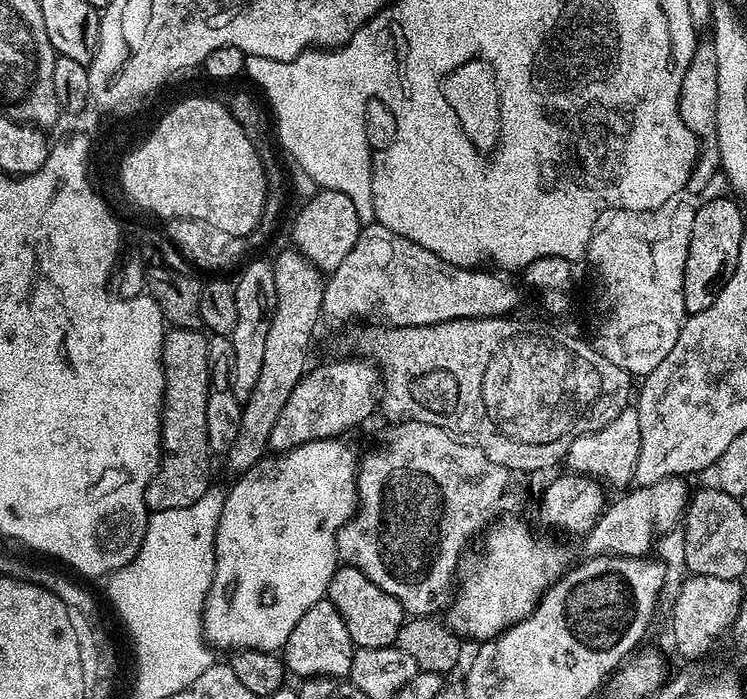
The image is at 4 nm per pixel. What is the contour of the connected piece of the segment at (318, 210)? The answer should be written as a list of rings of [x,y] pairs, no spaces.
[[[325,188],[315,193],[300,208],[296,221],[292,224],[292,240],[297,252],[311,262],[321,273],[331,274],[342,263],[342,258],[354,250],[354,242],[358,242],[358,234],[362,227],[358,218],[358,210],[354,210],[354,202],[346,198],[338,190]]]

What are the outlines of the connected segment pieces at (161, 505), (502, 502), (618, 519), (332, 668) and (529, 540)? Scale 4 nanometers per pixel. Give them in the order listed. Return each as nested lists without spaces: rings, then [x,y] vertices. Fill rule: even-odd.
[[[172,328],[164,333],[164,349],[162,350],[164,410],[160,425],[160,469],[146,486],[144,501],[149,513],[178,510],[178,506],[190,506],[198,502],[198,498],[202,498],[202,494],[206,494],[206,490],[213,483],[211,472],[214,456],[208,450],[208,439],[206,438],[206,402],[210,391],[208,342],[209,337],[203,331],[194,328]]]
[[[406,420],[393,423],[391,427],[384,436],[384,445],[359,461],[356,514],[338,530],[336,554],[347,567],[362,570],[374,586],[382,586],[386,594],[398,598],[409,617],[431,617],[439,613],[436,611],[440,604],[436,600],[453,591],[456,567],[468,539],[479,537],[497,519],[499,512],[506,511],[515,502],[515,494],[508,489],[514,476],[498,466],[498,462],[490,462],[481,448],[463,444],[438,426]]]
[[[683,475],[667,476],[648,488],[639,486],[625,491],[621,500],[607,505],[587,536],[583,537],[588,556],[642,556],[653,551],[658,534],[673,531],[683,521],[684,510],[690,499],[690,487]]]
[[[328,599],[314,602],[302,618],[298,618],[298,626],[290,630],[290,638],[284,643],[282,659],[285,669],[299,678],[311,678],[314,676],[348,676],[352,665],[352,653],[354,645],[346,630],[346,622],[342,622],[342,614],[334,610],[334,606]]]
[[[508,520],[499,524],[487,529],[483,537],[484,553],[476,569],[464,581],[459,581],[451,597],[446,623],[455,636],[465,641],[495,640],[504,629],[525,620],[570,564],[568,552],[562,545],[552,540],[539,540],[522,521]]]

